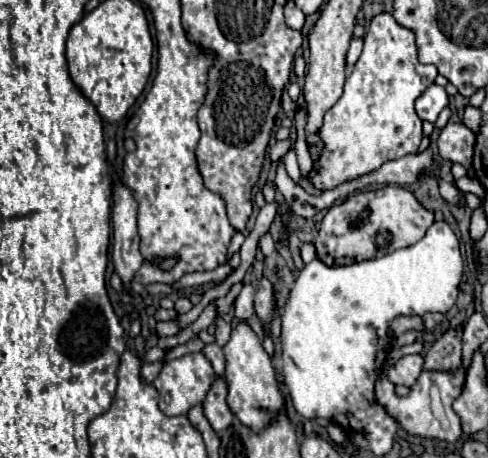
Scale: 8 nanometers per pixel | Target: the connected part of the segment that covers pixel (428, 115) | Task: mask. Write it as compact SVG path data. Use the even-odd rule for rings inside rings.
M432 85L428 87L428 91L424 91L424 95L416 101L416 113L422 121L430 121L434 123L440 115L440 111L448 105L448 95L444 91L444 87Z

